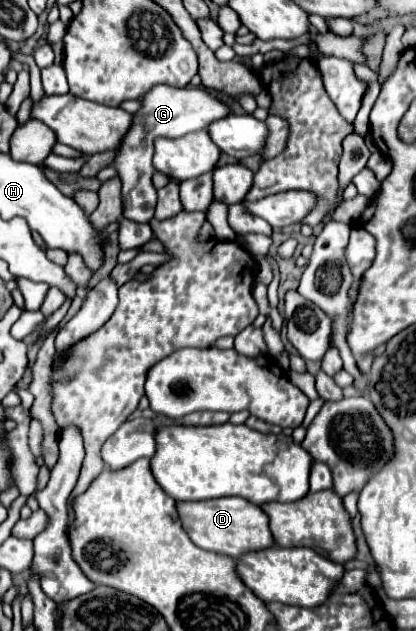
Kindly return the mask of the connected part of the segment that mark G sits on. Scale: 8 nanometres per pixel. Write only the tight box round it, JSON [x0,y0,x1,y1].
[114,85,232,223]

